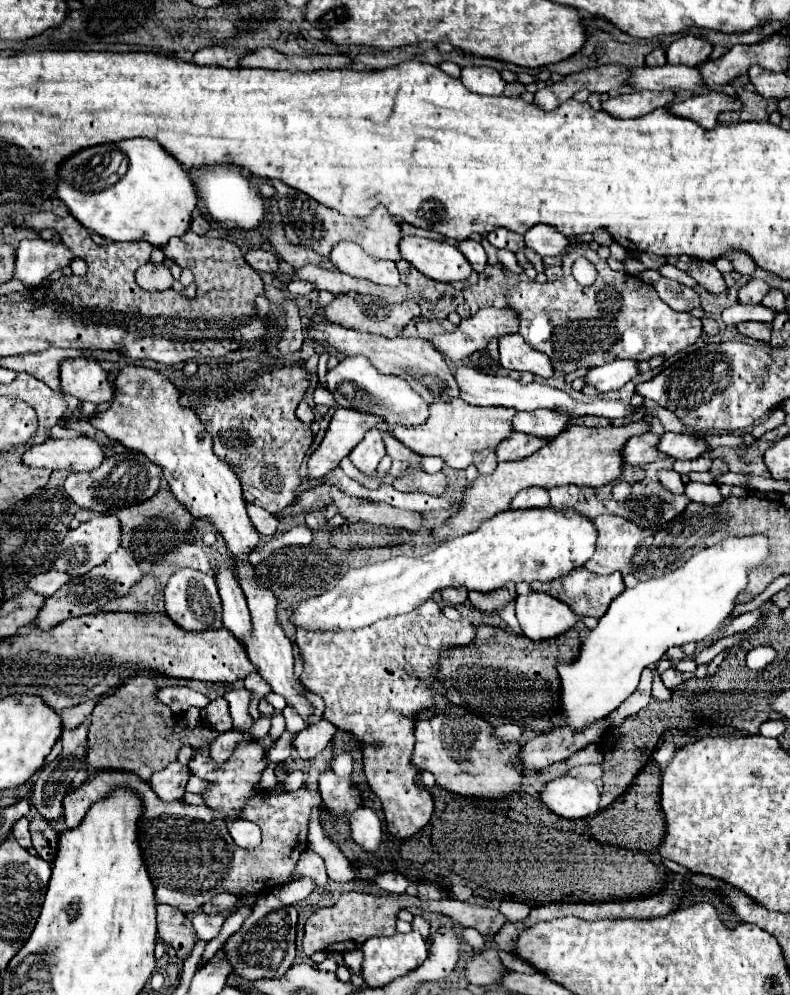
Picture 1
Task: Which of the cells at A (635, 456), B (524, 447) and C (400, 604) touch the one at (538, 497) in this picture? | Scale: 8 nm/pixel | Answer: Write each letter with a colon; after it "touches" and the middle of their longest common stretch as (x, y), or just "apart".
A: apart
B: apart
C: touches (529, 508)

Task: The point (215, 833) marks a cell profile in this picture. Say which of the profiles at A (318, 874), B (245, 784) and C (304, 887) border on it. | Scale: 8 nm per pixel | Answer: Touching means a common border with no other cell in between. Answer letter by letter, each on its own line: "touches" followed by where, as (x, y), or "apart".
A: touches (297, 862)
B: touches (244, 818)
C: touches (282, 885)

